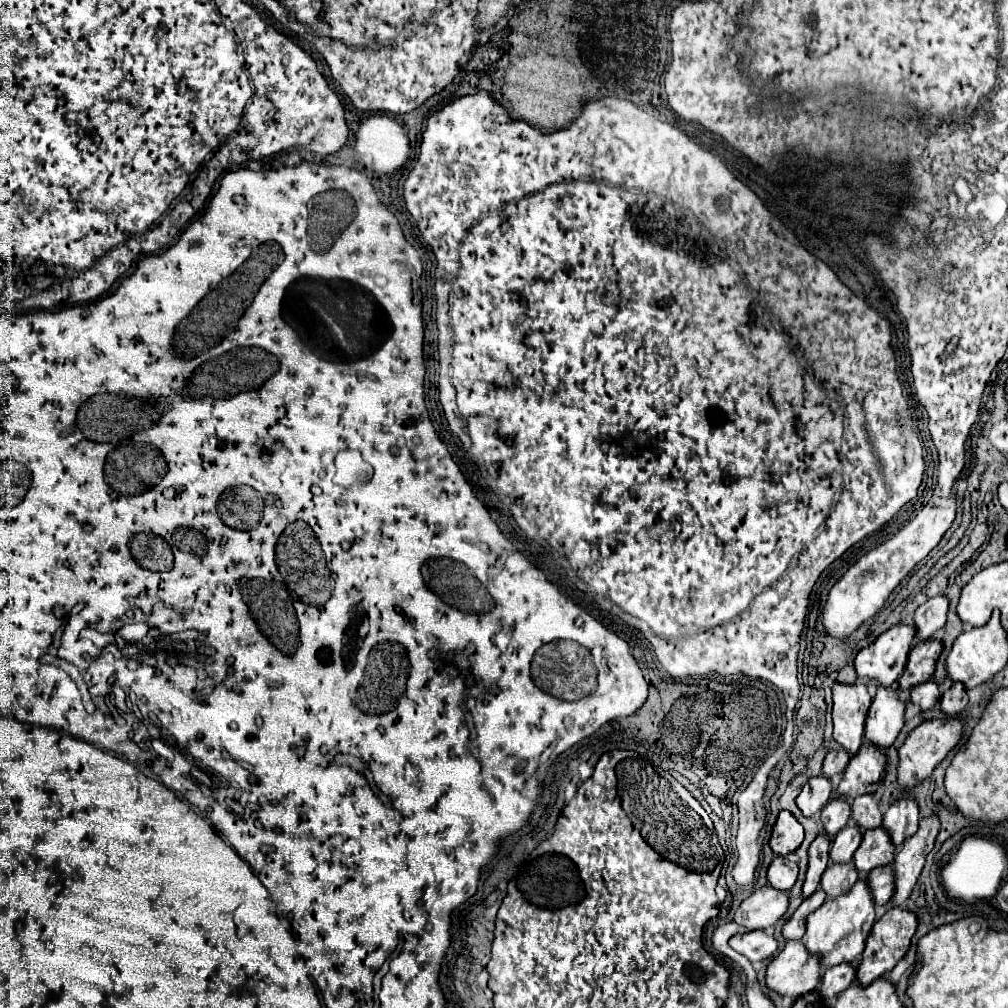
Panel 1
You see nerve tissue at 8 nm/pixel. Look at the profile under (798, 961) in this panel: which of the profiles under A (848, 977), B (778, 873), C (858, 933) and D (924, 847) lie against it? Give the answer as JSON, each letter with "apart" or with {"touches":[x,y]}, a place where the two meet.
{"A":{"touches":[820,980]},"B":"apart","C":{"touches":[811,955]},"D":"apart"}

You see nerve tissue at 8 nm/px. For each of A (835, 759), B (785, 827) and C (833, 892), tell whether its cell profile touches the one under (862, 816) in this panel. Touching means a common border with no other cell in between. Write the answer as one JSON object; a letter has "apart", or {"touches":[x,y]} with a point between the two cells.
{"A":"apart","B":"apart","C":"apart"}

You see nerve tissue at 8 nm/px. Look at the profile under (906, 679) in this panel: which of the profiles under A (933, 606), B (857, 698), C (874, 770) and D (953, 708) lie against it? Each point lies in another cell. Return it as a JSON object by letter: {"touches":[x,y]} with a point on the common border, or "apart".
{"A":{"touches":[923,642]},"B":"apart","C":"apart","D":"apart"}

